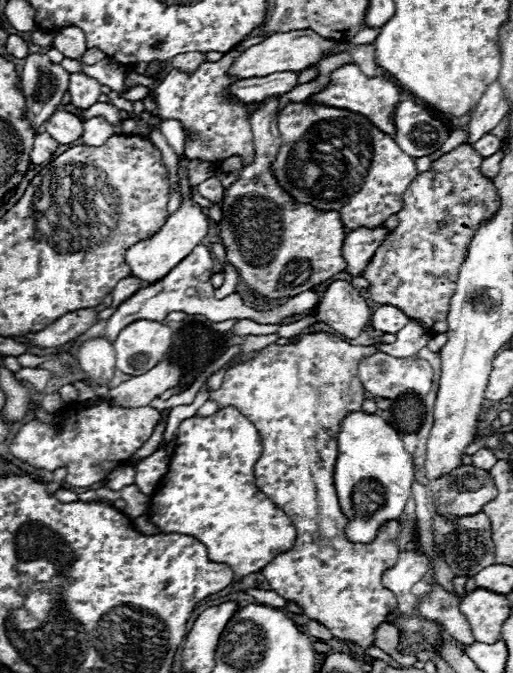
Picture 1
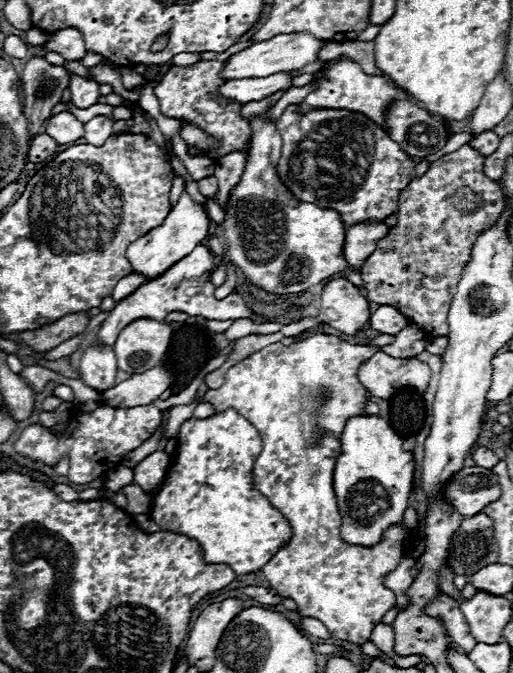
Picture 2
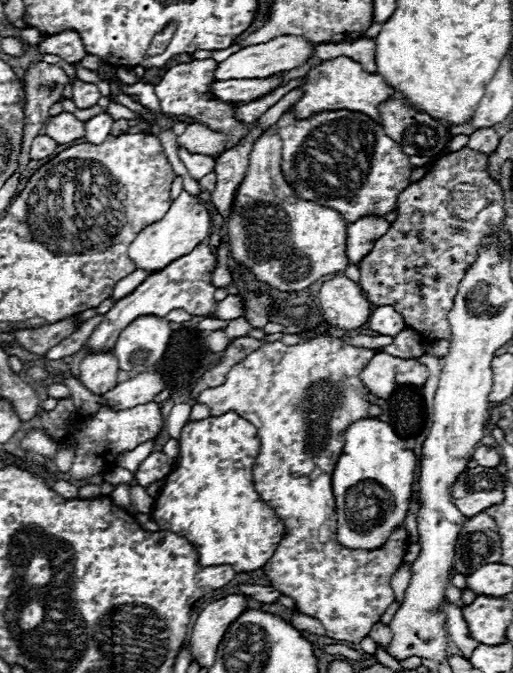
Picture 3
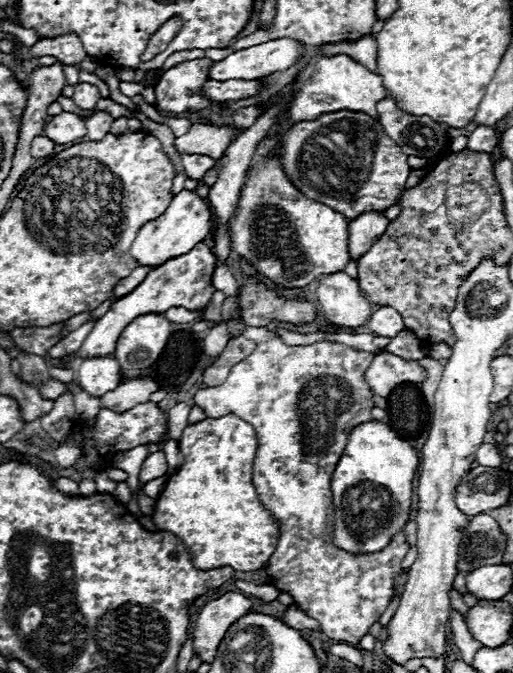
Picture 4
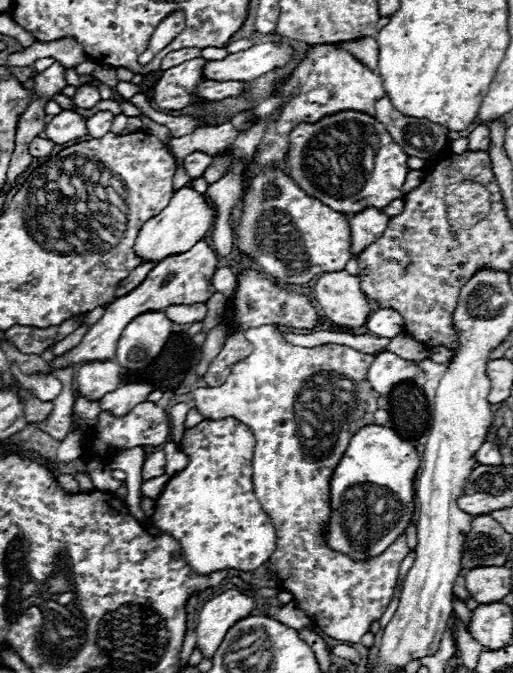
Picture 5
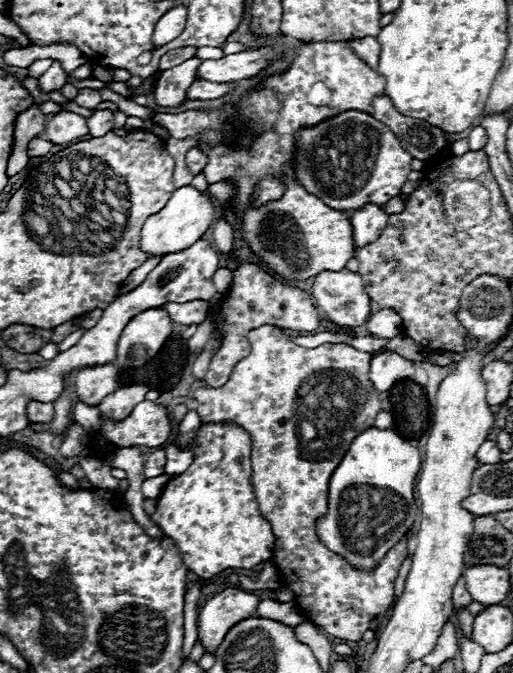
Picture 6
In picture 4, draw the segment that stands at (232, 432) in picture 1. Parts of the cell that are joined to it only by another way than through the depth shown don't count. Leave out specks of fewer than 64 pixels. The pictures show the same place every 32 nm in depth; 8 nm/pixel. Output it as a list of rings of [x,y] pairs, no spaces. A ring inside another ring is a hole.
[[[234,414],[222,418],[206,418],[196,424],[188,424],[180,438],[180,452],[184,454],[184,464],[168,476],[164,490],[156,498],[152,520],[160,530],[172,532],[182,538],[192,554],[194,566],[200,570],[230,566],[238,572],[250,572],[262,568],[274,554],[280,526],[276,518],[262,506],[252,484],[252,464],[258,448],[256,430]]]

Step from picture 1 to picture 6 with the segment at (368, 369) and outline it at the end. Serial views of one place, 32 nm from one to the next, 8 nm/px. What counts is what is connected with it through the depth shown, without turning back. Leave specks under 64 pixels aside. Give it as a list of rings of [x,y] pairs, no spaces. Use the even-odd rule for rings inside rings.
[[[378,352],[370,362],[370,380],[378,392],[390,390],[402,378],[414,378],[416,366],[414,362],[394,354],[394,352]]]

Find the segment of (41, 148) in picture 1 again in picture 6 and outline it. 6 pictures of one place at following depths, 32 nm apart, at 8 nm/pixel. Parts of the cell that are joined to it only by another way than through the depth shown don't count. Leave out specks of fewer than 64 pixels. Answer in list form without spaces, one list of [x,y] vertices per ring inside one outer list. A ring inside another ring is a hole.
[[[34,138],[28,144],[28,156],[46,156],[50,152],[54,144],[50,140],[42,140],[42,138]]]

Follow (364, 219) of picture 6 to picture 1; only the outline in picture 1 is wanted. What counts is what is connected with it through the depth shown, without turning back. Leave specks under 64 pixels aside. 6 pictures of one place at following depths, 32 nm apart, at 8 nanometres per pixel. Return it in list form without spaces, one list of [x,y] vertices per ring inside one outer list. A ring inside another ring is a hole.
[[[358,228],[348,232],[342,246],[346,272],[350,276],[362,276],[364,268],[368,266],[368,260],[372,260],[376,248],[386,240],[386,236],[388,236],[386,228],[376,228],[376,230]]]

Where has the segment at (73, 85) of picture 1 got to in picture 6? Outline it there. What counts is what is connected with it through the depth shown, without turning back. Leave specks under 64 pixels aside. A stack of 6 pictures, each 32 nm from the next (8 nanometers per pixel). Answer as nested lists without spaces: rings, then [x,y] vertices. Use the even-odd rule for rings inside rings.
[[[80,88],[78,94],[76,94],[76,98],[74,98],[74,102],[78,106],[82,106],[82,108],[92,110],[92,108],[96,108],[102,102],[102,98],[100,98],[100,92],[94,90],[94,88]]]

